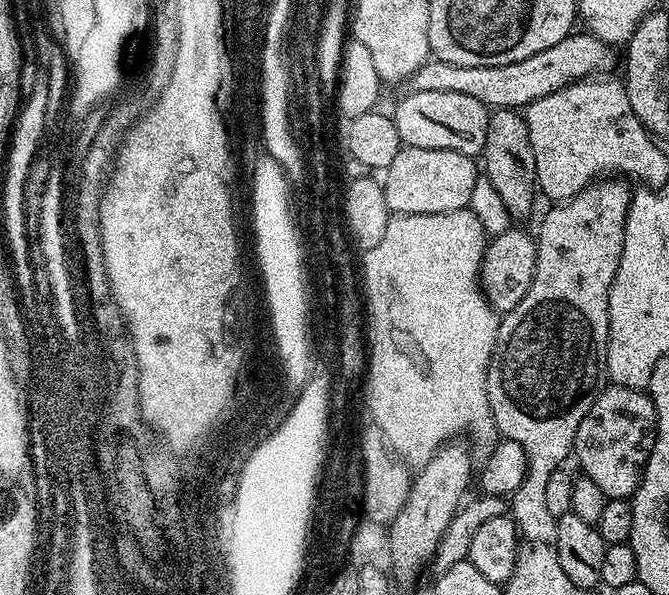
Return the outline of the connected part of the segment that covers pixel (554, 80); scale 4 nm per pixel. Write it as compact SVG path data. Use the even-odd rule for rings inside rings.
M573 34L567 36L558 46L542 50L539 54L530 54L522 62L510 62L506 66L454 66L450 62L430 58L406 84L413 92L424 90L450 90L450 94L470 94L478 102L488 105L489 109L511 108L523 110L538 98L546 98L559 88L565 88L575 80L596 78L608 74L612 67L617 67L618 56L606 42L591 34Z

